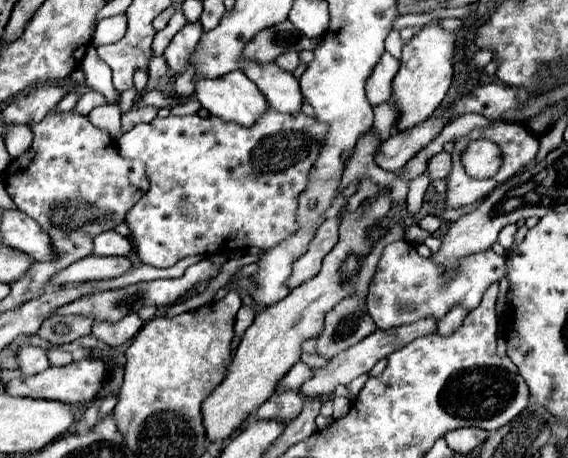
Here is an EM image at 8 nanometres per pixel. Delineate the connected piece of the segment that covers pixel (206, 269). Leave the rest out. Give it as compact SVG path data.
M200 260L192 264L182 278L174 280L152 280L152 282L140 282L132 286L124 286L120 290L106 290L106 292L94 292L86 298L78 298L78 302L68 302L66 306L60 306L54 314L66 316L66 314L80 314L80 316L90 316L92 320L106 320L106 322L118 322L130 312L138 312L142 306L172 306L180 298L184 298L196 284L216 276L220 270L210 262L210 260Z

